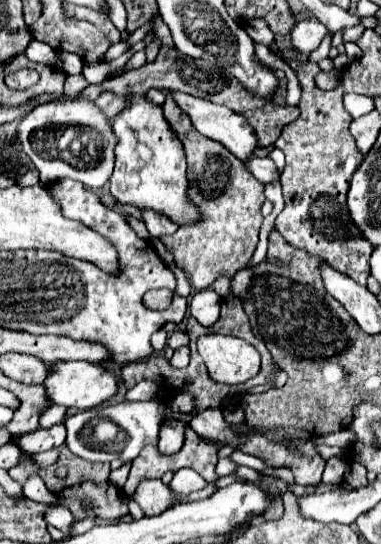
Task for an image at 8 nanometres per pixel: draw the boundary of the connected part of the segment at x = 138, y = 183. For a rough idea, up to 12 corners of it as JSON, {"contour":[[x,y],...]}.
{"contour":[[125,95],[111,195],[177,225],[187,195],[185,149],[147,95]]}

